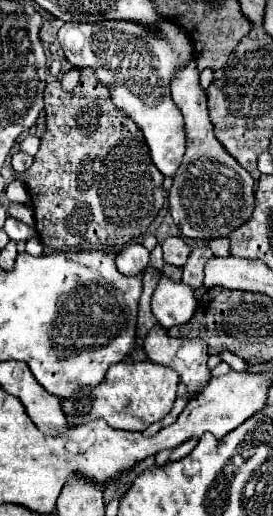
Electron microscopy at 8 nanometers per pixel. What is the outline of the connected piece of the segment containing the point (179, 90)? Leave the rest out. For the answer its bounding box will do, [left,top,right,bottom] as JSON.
[169,59,255,241]

